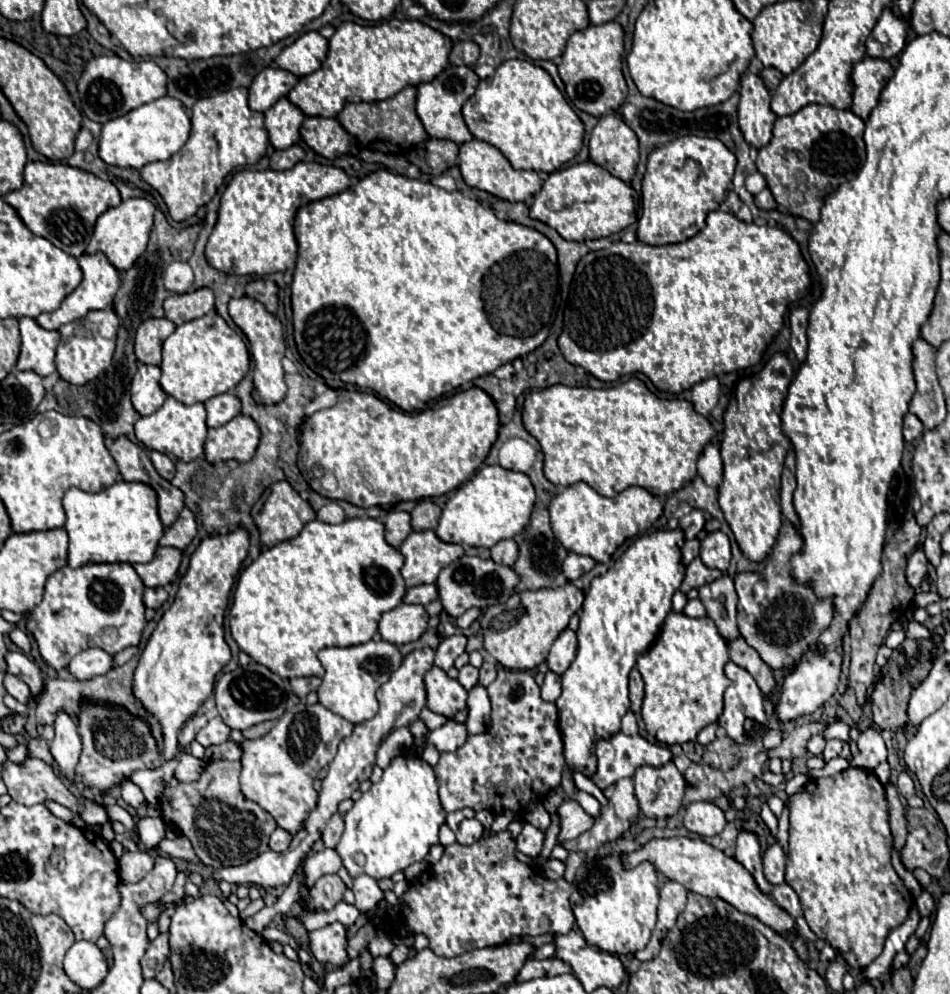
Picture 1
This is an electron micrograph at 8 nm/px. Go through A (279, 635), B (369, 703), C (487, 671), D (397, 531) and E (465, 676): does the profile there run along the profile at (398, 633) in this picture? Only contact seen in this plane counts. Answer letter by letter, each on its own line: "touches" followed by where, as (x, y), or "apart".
A: touches (383, 614)
B: touches (388, 641)
C: apart
D: apart
E: apart

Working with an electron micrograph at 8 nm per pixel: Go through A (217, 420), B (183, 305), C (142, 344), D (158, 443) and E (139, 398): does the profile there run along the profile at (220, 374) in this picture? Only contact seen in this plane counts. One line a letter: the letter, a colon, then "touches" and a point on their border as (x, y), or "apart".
A: touches (216, 395)
B: touches (196, 317)
C: touches (163, 342)
D: touches (184, 403)
E: touches (160, 383)

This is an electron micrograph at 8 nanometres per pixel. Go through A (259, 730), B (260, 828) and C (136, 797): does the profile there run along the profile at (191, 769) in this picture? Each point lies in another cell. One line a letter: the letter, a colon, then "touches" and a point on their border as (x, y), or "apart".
A: apart
B: touches (196, 779)
C: apart

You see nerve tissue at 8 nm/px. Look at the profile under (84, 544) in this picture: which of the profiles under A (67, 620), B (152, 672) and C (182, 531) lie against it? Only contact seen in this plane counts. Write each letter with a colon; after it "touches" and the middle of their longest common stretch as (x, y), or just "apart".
A: touches (99, 562)
B: apart
C: touches (161, 536)

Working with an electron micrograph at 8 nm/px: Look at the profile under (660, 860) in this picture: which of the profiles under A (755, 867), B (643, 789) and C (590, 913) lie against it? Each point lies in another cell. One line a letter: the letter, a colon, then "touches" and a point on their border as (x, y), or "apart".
A: touches (752, 876)
B: apart
C: touches (637, 864)

